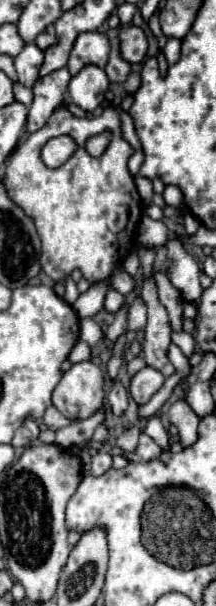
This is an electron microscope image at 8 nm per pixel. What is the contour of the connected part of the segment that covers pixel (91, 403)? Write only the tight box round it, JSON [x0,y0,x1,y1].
[53,361,103,419]

